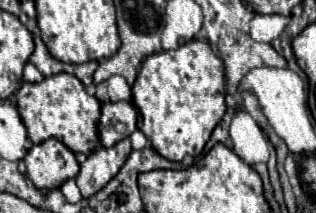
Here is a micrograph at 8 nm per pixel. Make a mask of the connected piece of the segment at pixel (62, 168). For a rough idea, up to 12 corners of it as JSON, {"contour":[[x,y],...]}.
{"contour":[[58,139],[34,145],[24,157],[38,189],[56,189],[78,175],[74,153]]}

